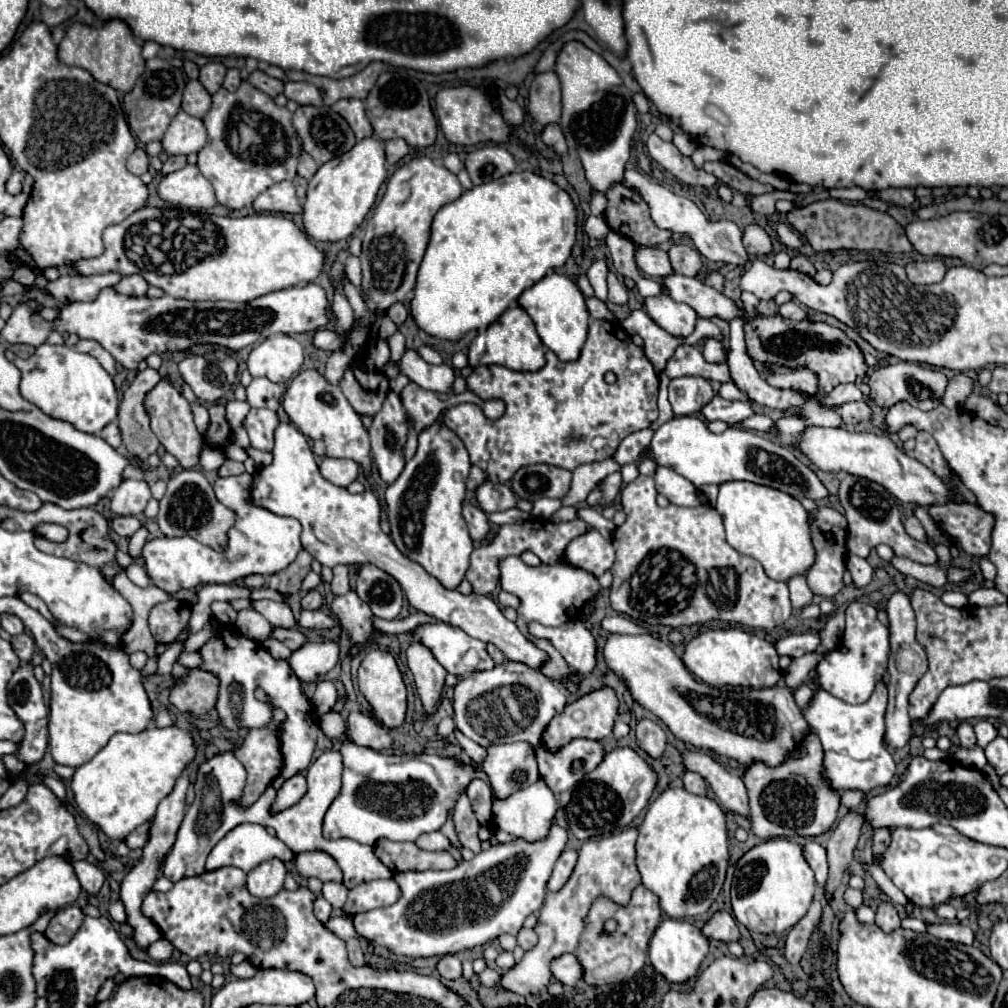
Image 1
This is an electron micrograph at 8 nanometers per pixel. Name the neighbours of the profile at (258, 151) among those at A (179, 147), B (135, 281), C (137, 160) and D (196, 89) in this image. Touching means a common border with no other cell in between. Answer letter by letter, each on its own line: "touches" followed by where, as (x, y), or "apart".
A: touches (207, 135)
B: apart
C: apart
D: touches (209, 108)

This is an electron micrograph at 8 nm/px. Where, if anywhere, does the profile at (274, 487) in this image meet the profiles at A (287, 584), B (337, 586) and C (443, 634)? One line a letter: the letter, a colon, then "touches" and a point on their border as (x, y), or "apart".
A: touches (308, 551)
B: touches (342, 564)
C: touches (462, 630)

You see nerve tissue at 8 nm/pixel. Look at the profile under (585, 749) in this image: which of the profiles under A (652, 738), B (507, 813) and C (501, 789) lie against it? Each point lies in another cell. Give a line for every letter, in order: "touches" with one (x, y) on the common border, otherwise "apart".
A: apart
B: touches (548, 786)
C: touches (537, 764)

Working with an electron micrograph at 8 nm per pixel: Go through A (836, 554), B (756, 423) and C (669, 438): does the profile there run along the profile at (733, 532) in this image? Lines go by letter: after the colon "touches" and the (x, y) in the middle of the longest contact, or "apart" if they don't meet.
A: touches (812, 545)
B: apart
C: touches (765, 485)

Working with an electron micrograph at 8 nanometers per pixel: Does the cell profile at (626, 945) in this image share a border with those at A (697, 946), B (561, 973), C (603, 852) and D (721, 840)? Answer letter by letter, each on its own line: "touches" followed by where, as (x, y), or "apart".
A: touches (651, 938)
B: touches (581, 966)
C: touches (612, 902)
D: touches (656, 896)

